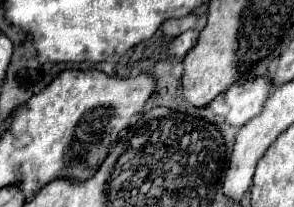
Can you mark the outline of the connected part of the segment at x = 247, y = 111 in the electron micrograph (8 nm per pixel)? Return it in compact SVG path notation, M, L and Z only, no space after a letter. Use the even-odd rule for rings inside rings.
M269 75L249 79L243 85L231 85L225 91L225 103L229 107L225 121L231 127L245 125L249 119L253 119L255 115L261 113L263 103L267 101L267 97L273 91L275 91L275 87L271 87Z

